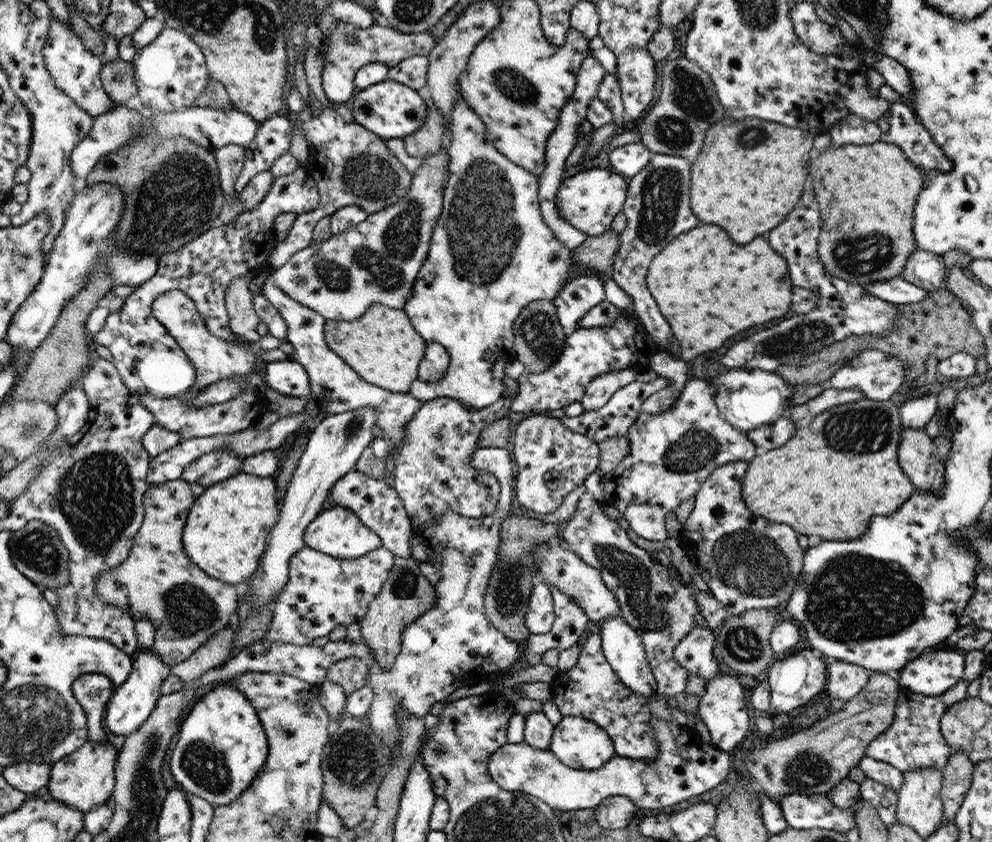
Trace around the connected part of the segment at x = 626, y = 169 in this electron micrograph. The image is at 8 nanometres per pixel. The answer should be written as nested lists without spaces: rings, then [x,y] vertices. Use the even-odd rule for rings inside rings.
[[[629,143],[608,150],[609,172],[631,178],[644,170],[653,153],[642,143]]]

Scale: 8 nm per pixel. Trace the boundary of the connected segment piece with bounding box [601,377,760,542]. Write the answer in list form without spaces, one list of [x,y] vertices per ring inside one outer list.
[[[690,377],[680,390],[672,408],[657,415],[641,412],[638,420],[628,430],[630,452],[612,472],[604,474],[602,484],[605,502],[618,509],[628,521],[630,528],[646,540],[669,540],[666,531],[666,516],[675,512],[686,499],[692,499],[700,491],[701,484],[711,476],[716,468],[730,462],[751,461],[760,449],[746,437],[746,432],[733,428],[718,411],[714,403],[712,388],[704,379]]]

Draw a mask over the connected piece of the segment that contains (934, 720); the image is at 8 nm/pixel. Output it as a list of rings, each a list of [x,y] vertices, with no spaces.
[[[960,680],[940,696],[926,696],[901,688],[898,698],[894,702],[896,705],[895,715],[890,727],[870,741],[865,754],[894,765],[902,773],[924,767],[942,770],[953,752],[943,737],[940,728],[941,716],[952,703],[967,696],[967,685],[968,683],[964,680]]]

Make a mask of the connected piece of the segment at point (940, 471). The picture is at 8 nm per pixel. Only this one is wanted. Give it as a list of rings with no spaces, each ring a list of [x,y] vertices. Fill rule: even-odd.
[[[904,428],[897,453],[904,474],[916,490],[934,496],[942,494],[945,464],[926,430]]]

